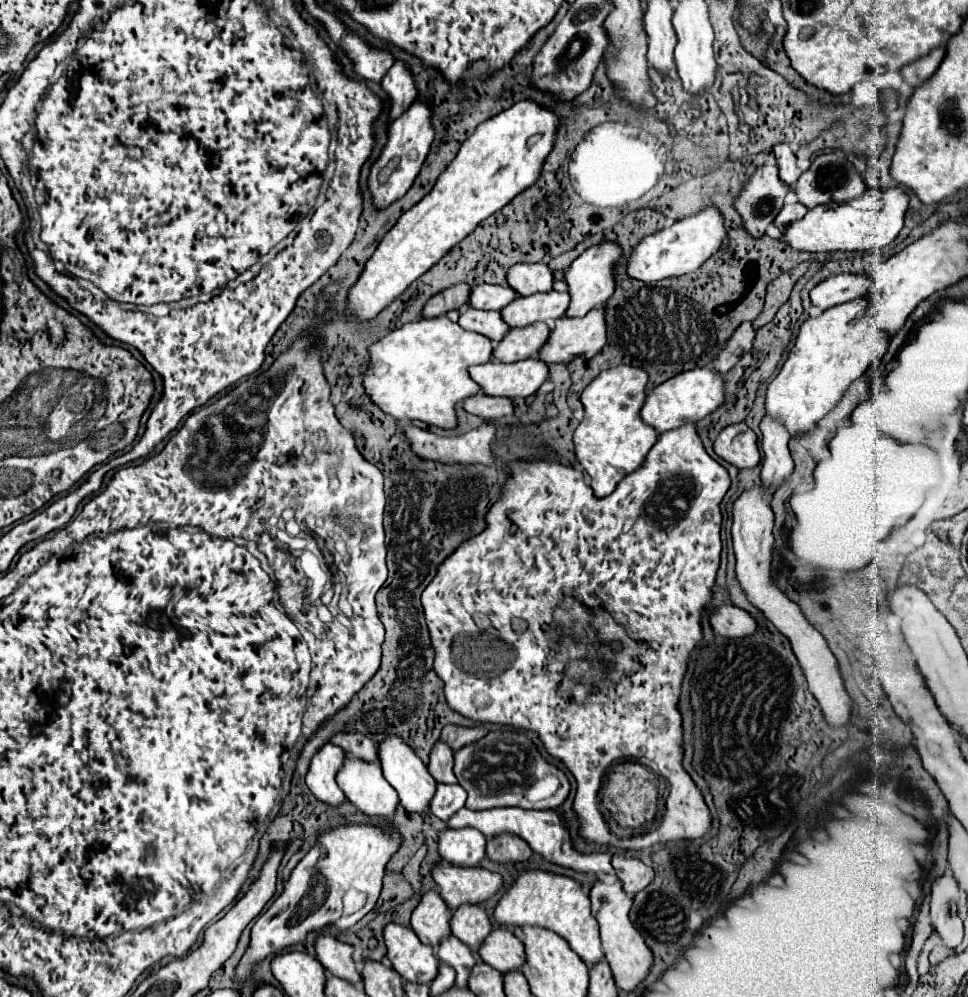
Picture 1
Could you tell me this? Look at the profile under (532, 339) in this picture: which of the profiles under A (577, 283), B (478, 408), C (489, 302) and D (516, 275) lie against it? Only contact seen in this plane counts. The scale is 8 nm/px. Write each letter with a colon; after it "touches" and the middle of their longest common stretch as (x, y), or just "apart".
A: apart
B: apart
C: apart
D: apart

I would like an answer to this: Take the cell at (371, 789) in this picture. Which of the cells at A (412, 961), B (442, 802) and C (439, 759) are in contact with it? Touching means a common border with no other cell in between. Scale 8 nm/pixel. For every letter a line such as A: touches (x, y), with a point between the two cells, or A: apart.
A: apart
B: apart
C: apart

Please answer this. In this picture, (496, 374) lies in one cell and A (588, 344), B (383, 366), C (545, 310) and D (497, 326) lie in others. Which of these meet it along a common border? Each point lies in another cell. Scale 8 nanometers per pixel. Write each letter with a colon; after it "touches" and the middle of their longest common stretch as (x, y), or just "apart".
A: touches (543, 360)
B: touches (473, 378)
C: apart
D: apart

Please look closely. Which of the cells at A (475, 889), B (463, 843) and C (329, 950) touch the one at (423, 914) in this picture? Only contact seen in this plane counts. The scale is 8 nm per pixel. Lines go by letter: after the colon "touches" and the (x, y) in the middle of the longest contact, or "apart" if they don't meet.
A: touches (444, 901)
B: apart
C: apart

